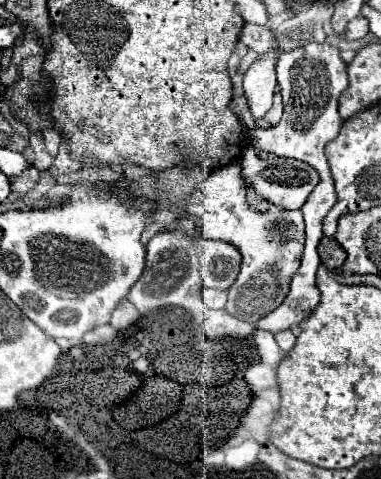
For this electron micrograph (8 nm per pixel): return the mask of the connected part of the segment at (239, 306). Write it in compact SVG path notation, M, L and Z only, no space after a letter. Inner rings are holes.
M225 164L217 168L209 180L193 192L185 202L185 214L195 220L199 232L213 240L225 240L235 244L243 256L241 272L233 286L229 288L229 298L225 310L245 322L261 320L271 314L287 296L291 276L301 266L303 246L305 246L305 220L301 210L287 212L279 210L275 214L261 214L249 208L247 184L241 178L239 166Z

